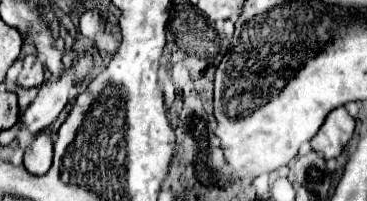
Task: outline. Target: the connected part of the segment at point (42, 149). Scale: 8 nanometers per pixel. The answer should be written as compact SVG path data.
M49 129L37 133L35 141L25 149L25 167L33 175L47 173L53 159L53 141L49 137Z

